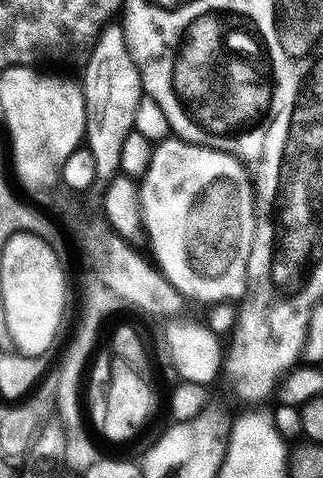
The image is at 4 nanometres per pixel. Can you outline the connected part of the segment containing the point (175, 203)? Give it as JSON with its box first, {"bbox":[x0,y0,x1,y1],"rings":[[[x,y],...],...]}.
{"bbox":[139,135,254,303],"rings":[[[170,135],[154,145],[152,163],[148,165],[148,171],[140,179],[139,202],[142,204],[142,224],[145,228],[145,236],[154,251],[153,260],[161,269],[162,274],[169,279],[170,285],[176,287],[183,298],[190,300],[191,297],[194,301],[206,301],[205,303],[219,301],[238,303],[245,298],[248,255],[252,251],[252,239],[254,238],[254,185],[250,182],[249,171],[241,161],[224,151],[216,151],[203,145],[193,145],[180,137]]]}

